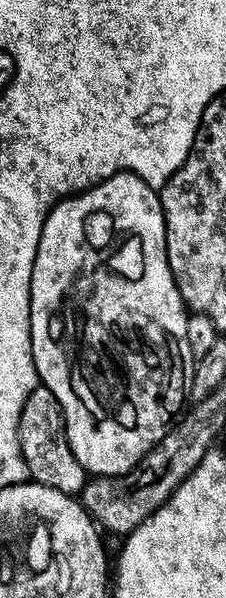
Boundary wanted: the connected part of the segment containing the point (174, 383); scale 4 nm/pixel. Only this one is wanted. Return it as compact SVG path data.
M115 173L113 177L107 177L82 193L60 198L44 214L44 226L40 232L38 251L34 259L34 271L30 275L30 339L34 367L39 384L54 391L54 399L58 399L62 407L64 434L70 443L70 451L74 451L74 459L82 463L85 474L116 477L120 473L129 473L161 441L181 416L185 408L184 401L186 402L184 357L192 357L190 347L186 343L186 323L189 316L189 310L172 278L166 255L164 212L160 206L160 194L138 175Z

